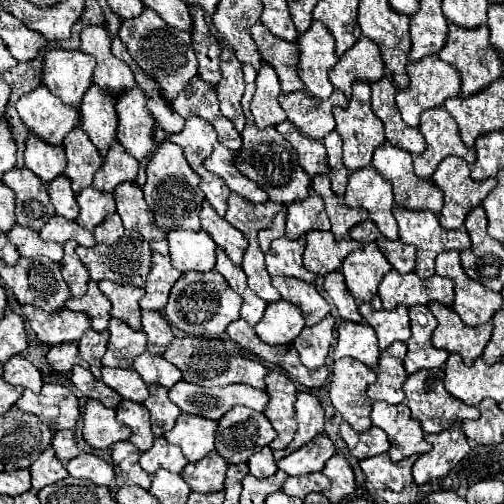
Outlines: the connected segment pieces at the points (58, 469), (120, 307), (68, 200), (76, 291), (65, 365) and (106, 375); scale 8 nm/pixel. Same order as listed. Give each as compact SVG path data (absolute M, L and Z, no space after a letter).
M47 448L33 464L31 464L31 482L35 490L41 490L47 484L55 484L57 480L63 480L69 476L65 464L61 460L57 460L55 452L51 448Z
M101 280L99 290L111 300L111 316L123 320L133 330L141 330L141 308L139 300L143 296L143 288L137 286L121 286L111 280Z
M57 176L53 182L49 182L49 198L59 216L63 216L67 220L77 218L79 206L77 206L75 192L71 190L71 182L67 176Z
M69 240L63 244L65 246L65 256L61 260L61 272L63 272L63 278L71 290L71 294L75 298L83 296L85 290L87 290L87 282L89 282L89 272L85 268L85 264L77 258L75 254L75 248L77 248L77 242Z
M67 342L67 344L53 346L47 354L47 362L51 364L53 370L67 374L67 372L71 372L71 368L75 364L81 366L81 362L85 362L85 360L79 354L79 346L75 342Z
M101 368L101 382L113 388L121 398L143 402L147 394L147 384L135 370L119 370L119 368Z

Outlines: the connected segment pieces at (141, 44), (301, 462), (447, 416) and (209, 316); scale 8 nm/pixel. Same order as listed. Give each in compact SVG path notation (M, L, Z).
M145 8L141 16L123 20L119 28L119 38L125 42L133 60L157 80L167 100L175 100L183 86L197 74L197 58L191 46L191 34L185 30L171 28L165 20L161 20L153 10Z
M317 434L311 442L301 446L299 450L291 452L289 456L281 458L277 466L287 472L289 476L301 476L309 472L321 472L325 462L335 454L333 442L325 434Z
M421 370L421 372L409 374L407 382L403 384L403 392L407 396L407 406L411 408L411 416L421 422L421 428L427 434L443 432L445 428L449 428L455 422L461 422L465 418L469 418L469 420L477 420L479 418L479 410L477 408L467 406L465 402L453 398L445 390L445 386L443 386L443 370Z
M217 270L185 272L171 288L169 302L165 306L165 316L175 328L183 330L189 336L213 338L225 332L225 328L239 318L239 308L241 308L241 296L233 294L225 278Z

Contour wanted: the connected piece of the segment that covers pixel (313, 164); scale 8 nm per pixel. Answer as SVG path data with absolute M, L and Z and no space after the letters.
M281 122L277 126L277 132L287 140L291 142L291 146L297 150L299 154L299 164L301 168L309 174L309 176L315 176L315 174L327 174L329 168L327 168L327 154L325 154L325 146L319 142L319 140L309 140L305 138L295 126L293 122Z

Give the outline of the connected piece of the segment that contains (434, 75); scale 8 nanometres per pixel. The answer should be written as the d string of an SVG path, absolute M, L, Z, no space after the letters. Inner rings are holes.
M425 56L423 60L419 62L409 62L407 64L407 74L411 78L409 86L405 90L399 90L397 96L395 96L395 102L397 102L397 108L403 116L403 120L409 124L409 126L419 126L419 116L423 110L429 110L429 108L437 108L445 102L445 98L449 96L457 96L459 94L459 70L455 70L453 66L449 66L447 62L439 60L437 56Z

